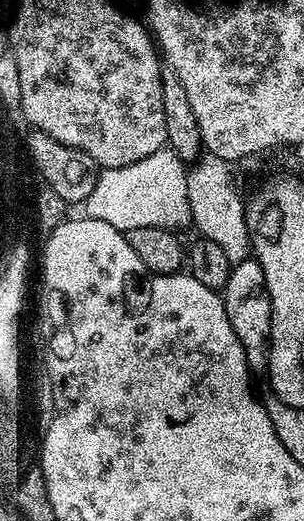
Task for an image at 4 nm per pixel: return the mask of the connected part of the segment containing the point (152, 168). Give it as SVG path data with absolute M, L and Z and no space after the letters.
M171 148L155 151L139 163L118 169L101 169L91 195L83 203L84 216L103 219L111 227L128 231L135 227L163 227L174 231L189 229L191 203L188 202L186 162Z

